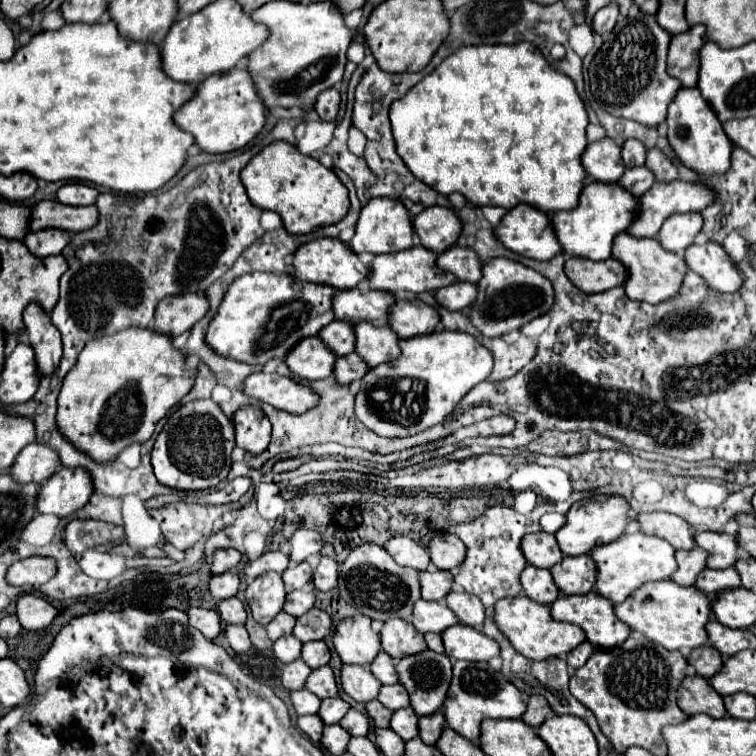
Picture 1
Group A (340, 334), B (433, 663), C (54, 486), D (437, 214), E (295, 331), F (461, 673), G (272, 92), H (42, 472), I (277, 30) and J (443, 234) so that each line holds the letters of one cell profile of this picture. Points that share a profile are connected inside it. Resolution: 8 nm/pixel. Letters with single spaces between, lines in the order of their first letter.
A
B
C
D J
E
F
G I
H

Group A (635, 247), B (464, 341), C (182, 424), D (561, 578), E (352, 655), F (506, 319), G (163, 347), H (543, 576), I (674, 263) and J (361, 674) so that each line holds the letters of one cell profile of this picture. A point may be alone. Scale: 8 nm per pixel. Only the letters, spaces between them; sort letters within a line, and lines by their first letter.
A I
B
C
D
E
F
G
H
J

